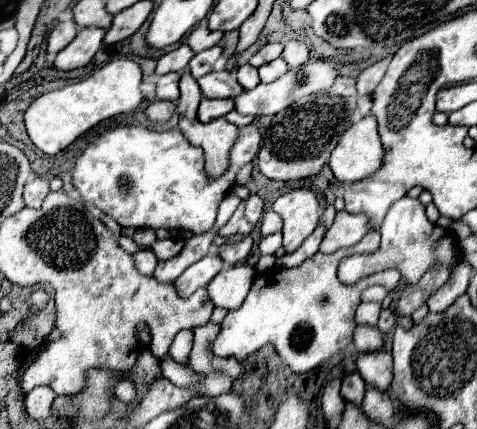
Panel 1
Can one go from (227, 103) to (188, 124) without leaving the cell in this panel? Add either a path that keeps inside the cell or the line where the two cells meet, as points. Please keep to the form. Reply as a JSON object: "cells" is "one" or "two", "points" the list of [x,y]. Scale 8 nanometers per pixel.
{"cells":"two","points":[[204,97],[200,101],[198,107],[197,118],[199,119],[199,122],[207,123],[217,118],[226,117]]}

